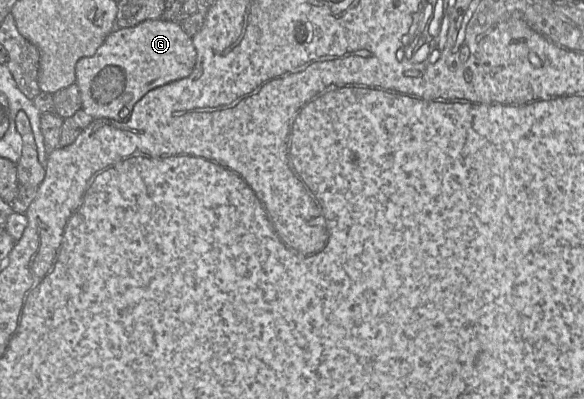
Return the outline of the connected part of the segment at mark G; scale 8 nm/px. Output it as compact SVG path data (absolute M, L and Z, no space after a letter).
M164 19L146 20L136 26L112 30L95 54L81 58L75 66L82 109L94 119L125 121L134 105L151 90L189 76L196 64L197 52L192 38L180 23Z

